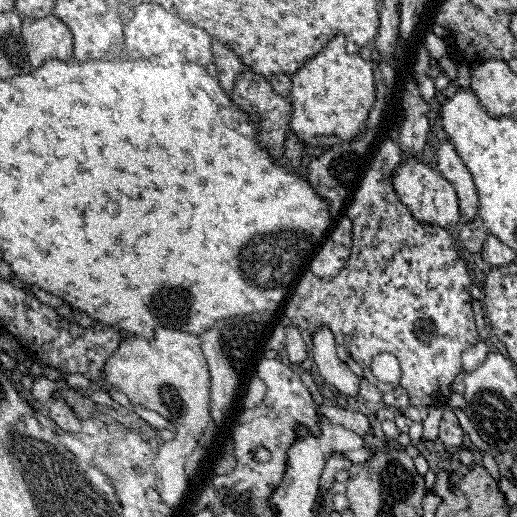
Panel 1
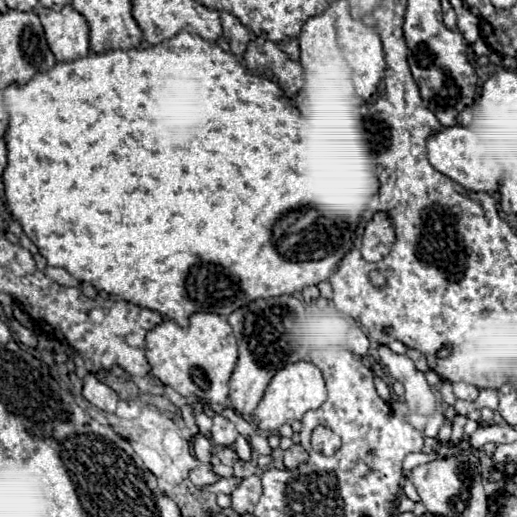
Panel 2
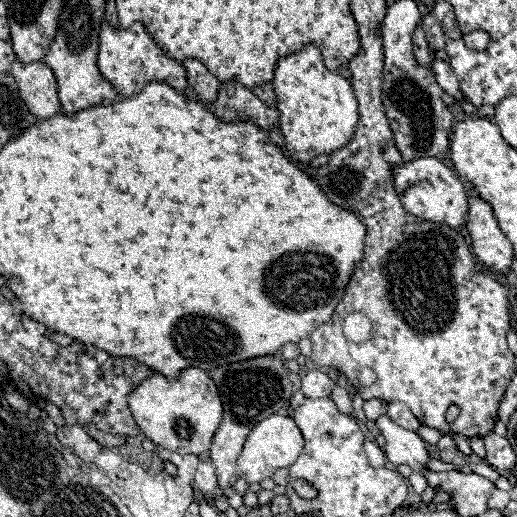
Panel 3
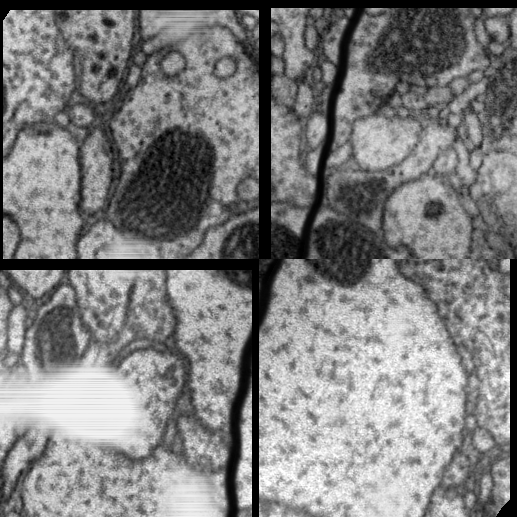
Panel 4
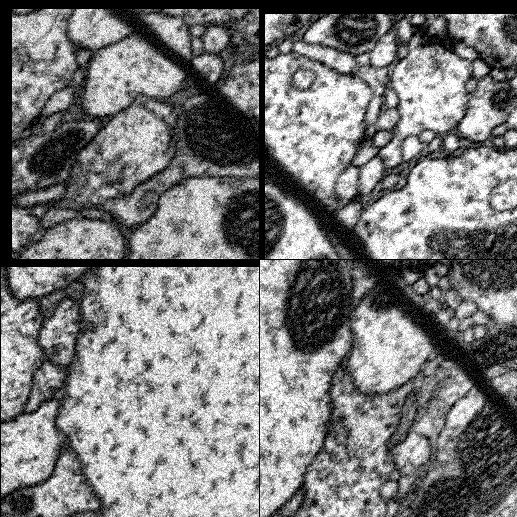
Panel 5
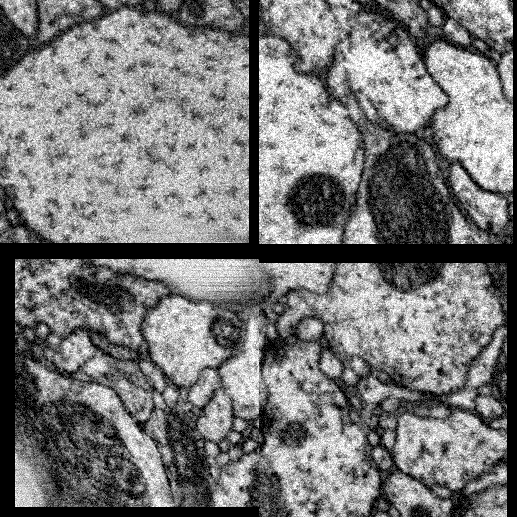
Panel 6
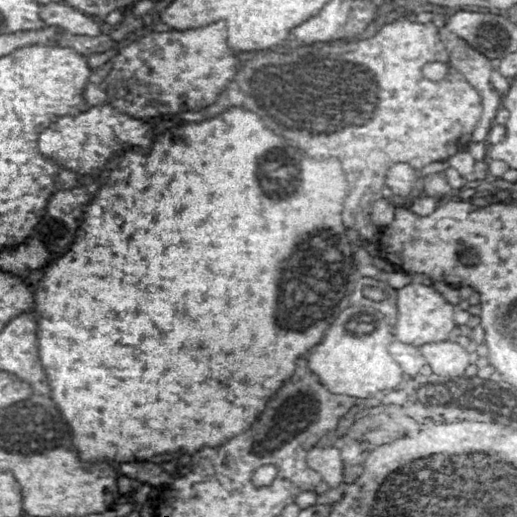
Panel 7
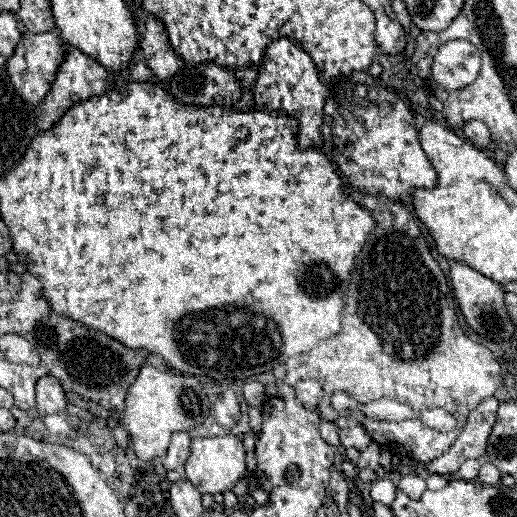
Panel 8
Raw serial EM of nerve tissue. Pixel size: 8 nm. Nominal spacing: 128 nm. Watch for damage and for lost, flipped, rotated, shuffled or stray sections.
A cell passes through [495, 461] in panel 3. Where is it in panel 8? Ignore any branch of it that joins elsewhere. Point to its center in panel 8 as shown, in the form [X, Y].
[489, 475]

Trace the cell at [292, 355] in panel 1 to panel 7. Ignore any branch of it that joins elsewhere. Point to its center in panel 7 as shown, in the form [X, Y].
[425, 204]

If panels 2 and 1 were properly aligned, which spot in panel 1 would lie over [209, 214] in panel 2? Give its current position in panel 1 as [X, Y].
[191, 238]

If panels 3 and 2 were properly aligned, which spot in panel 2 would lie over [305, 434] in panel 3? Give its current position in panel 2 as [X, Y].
[323, 385]

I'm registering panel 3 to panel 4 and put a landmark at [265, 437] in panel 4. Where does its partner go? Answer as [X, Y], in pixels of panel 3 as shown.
[160, 150]

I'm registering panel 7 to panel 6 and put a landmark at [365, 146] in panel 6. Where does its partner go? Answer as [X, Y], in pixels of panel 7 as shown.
[241, 113]

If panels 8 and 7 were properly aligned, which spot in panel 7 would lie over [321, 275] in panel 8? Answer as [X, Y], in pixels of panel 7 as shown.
[276, 164]

